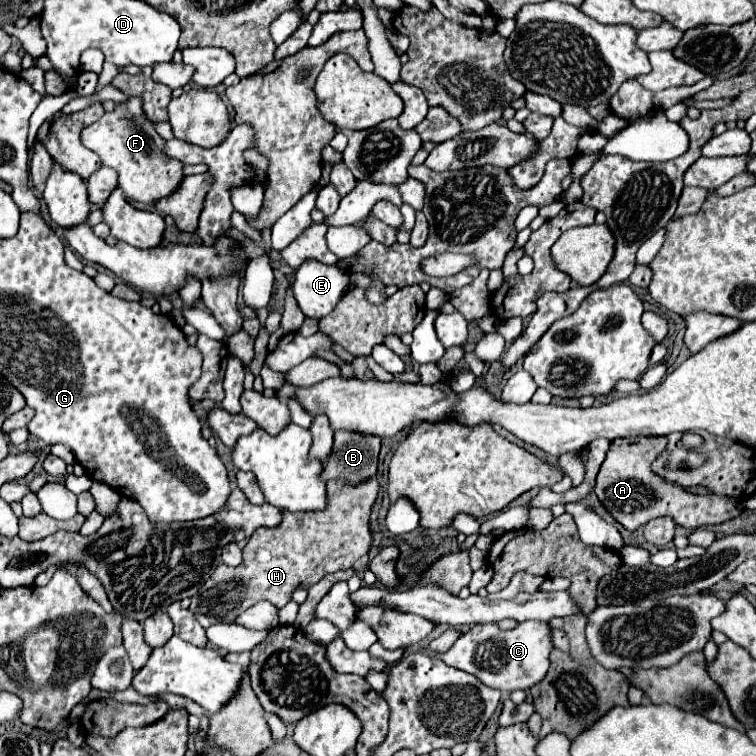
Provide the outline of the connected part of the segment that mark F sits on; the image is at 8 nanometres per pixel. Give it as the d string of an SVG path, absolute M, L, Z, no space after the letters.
M130 97L124 105L116 105L112 113L106 113L100 121L88 125L82 131L82 143L94 151L106 167L118 171L118 187L132 201L154 205L156 201L170 197L184 179L180 161L164 161L164 139L154 131L148 117L140 107L140 99Z

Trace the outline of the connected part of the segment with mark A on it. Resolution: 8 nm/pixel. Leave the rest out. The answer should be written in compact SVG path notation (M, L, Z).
M638 437L634 443L628 439L612 441L612 449L608 451L608 457L598 473L594 491L600 503L620 525L624 525L628 531L636 531L656 517L672 517L686 529L698 529L702 525L720 525L740 515L736 501L714 495L694 495L686 489L668 485L664 479L658 479L650 465L664 449L666 437Z

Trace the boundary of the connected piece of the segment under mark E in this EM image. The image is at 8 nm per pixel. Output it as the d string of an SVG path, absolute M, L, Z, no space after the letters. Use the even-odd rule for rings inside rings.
M306 261L302 269L296 269L294 295L306 317L322 319L332 313L340 297L346 293L350 275L336 265L320 265L318 261Z

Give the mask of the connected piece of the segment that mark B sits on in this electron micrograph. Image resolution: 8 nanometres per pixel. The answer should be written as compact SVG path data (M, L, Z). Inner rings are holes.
M338 429L332 455L324 467L324 481L342 479L354 485L376 475L378 453L380 437Z

